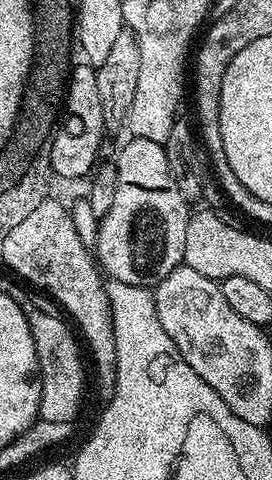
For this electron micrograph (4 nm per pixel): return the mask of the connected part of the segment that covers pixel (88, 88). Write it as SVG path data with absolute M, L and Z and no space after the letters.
M84 62L78 64L78 68L76 65L69 73L65 103L53 133L53 149L51 149L52 175L62 176L65 180L77 180L85 175L88 177L94 171L98 163L97 151L101 148L101 139L107 135L103 102L99 99L97 70L91 64Z

